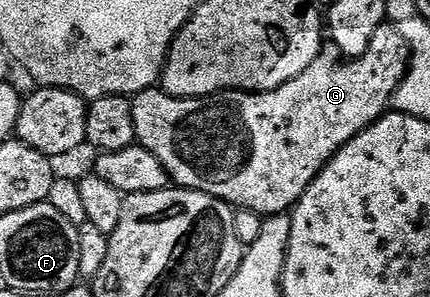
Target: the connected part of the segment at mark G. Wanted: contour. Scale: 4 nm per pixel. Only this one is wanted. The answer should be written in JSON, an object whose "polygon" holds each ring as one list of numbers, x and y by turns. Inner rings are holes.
{"polygon":[[386,23,379,27,379,31,375,31,375,39,371,39,371,47,363,56,356,59,343,59,341,52,337,48,322,48,321,54,315,59,315,63,311,63,311,67,307,67,307,71,303,71,303,75,291,79,291,83,283,83,283,87,279,87,275,91,247,93,243,89,227,89,224,93,213,93,209,97,173,97,160,87,144,89,143,92,136,94,132,98,137,141,147,151,151,151,151,155,155,155,155,159,159,159,163,163,169,180,174,186,203,191,207,195,217,197,219,200,225,201,228,205,237,209,250,209,262,215,289,213,293,206,301,200,301,196,305,194,309,184,320,175,326,163,349,140,353,137,358,137,368,125,373,125,379,118,385,116,390,108,393,92,399,88,402,79,409,72,410,56,409,44,407,39,403,39,400,28,392,23]]}

